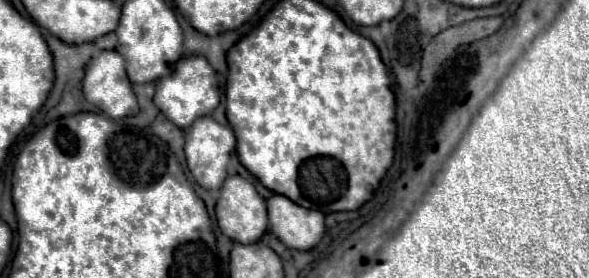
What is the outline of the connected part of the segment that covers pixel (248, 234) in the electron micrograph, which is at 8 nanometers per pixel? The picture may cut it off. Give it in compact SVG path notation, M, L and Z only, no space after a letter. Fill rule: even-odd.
M239 175L227 177L227 181L223 183L221 195L217 199L215 213L217 213L217 221L219 221L221 231L233 241L255 243L267 231L267 205L265 205L265 199L255 191L255 187L247 179L239 177Z

